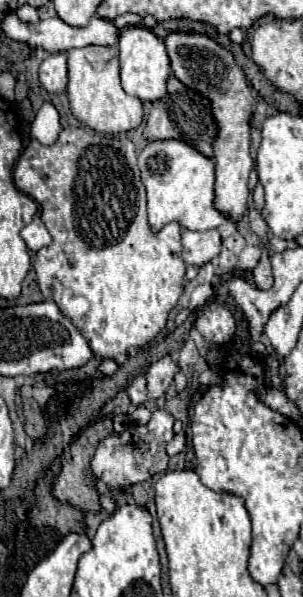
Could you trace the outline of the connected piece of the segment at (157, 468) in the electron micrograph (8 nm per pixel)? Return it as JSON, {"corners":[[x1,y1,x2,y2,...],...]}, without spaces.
{"corners":[[156,409,152,413,152,419,148,425,130,425,122,435,110,435,108,439,104,439,98,449,96,455,92,459,92,471,94,475,104,481,108,487,130,487,134,483,140,483,156,473,166,471,168,467,168,453,166,453,166,443,174,437,172,431,174,425,174,417,164,411,164,409]]}

